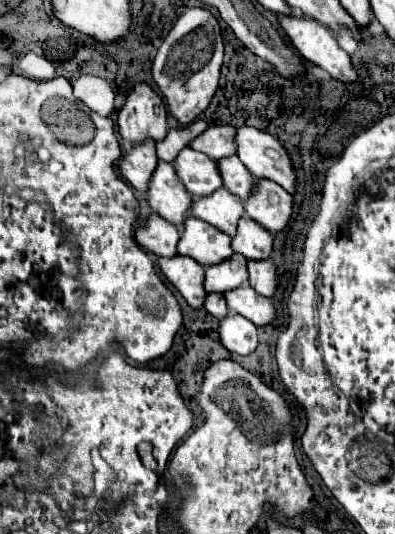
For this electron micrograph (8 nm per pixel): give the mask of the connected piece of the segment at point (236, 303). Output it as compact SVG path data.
M247 284L239 286L235 290L227 290L225 300L227 300L227 306L231 312L245 316L255 326L269 324L275 318L275 310L271 306L271 300L255 294L255 290L249 288Z

